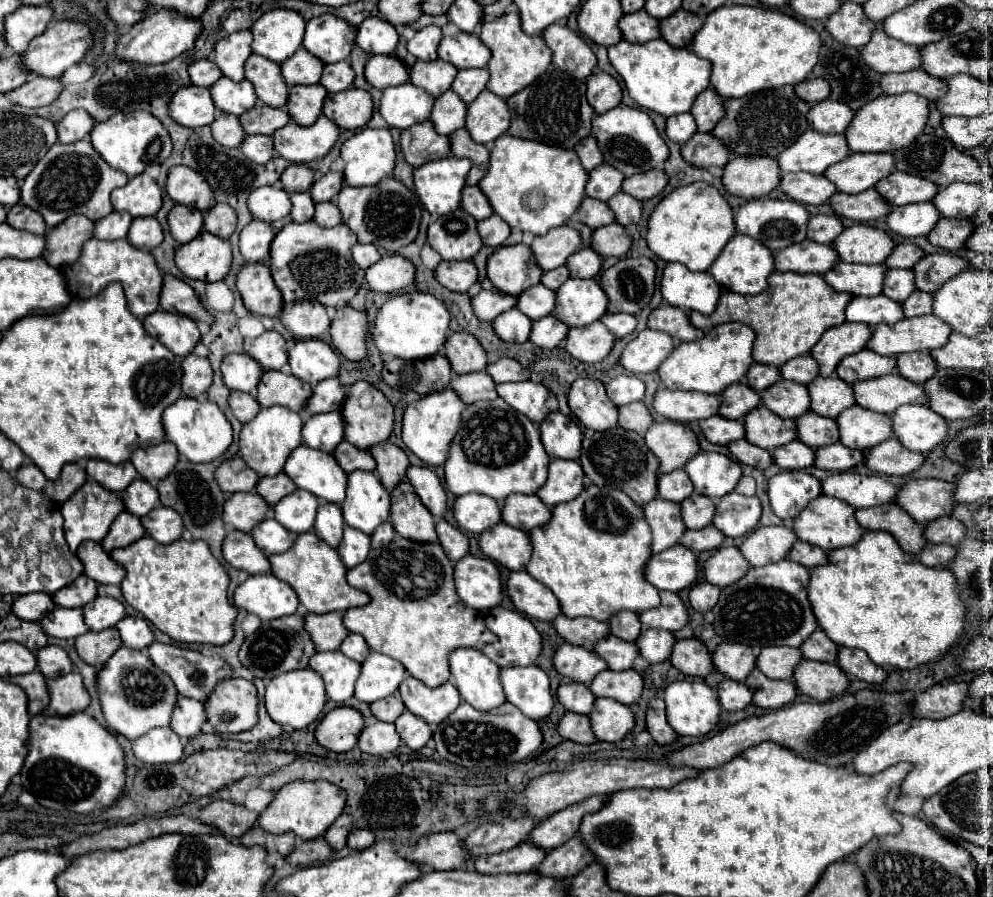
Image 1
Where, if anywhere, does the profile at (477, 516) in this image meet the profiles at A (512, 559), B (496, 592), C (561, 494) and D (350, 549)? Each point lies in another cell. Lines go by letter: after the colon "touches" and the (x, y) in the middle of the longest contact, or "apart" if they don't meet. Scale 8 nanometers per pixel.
A: touches (489, 527)
B: apart
C: apart
D: apart

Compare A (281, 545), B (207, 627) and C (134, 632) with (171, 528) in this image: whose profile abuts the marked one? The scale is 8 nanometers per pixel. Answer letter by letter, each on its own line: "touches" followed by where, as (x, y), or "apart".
A: apart
B: touches (162, 543)
C: apart

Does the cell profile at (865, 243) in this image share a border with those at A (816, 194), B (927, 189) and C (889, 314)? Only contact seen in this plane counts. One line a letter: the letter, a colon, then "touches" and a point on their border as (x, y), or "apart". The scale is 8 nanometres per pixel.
A: apart
B: apart
C: apart

